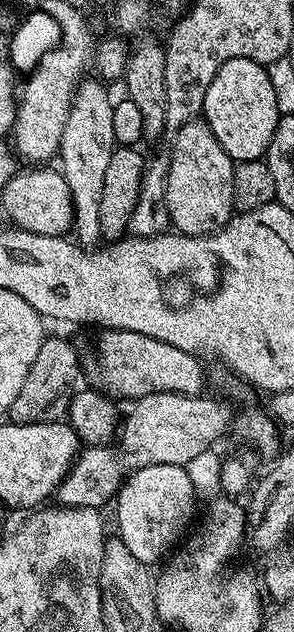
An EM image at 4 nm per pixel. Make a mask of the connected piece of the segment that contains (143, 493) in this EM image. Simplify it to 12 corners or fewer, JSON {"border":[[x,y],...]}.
{"border":[[182,465],[141,467],[118,486],[117,536],[162,562],[192,528]]}

